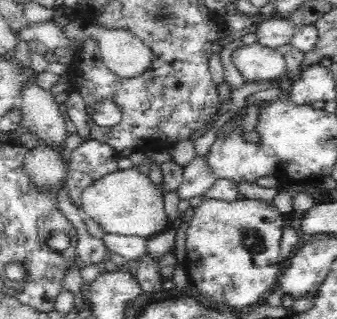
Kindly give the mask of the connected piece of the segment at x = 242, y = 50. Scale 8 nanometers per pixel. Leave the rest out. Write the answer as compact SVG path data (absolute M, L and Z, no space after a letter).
M257 42L252 45L240 44L231 59L247 83L280 83L287 70L285 57L278 49L265 48Z

